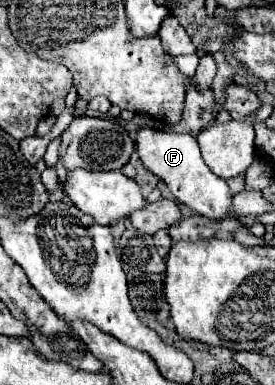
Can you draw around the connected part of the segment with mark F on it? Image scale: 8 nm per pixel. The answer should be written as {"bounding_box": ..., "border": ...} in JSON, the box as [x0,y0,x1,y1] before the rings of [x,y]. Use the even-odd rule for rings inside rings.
{"bounding_box":[135,127,259,227],"border":[[[149,127],[140,128],[135,138],[136,151],[139,151],[139,157],[143,161],[143,165],[155,173],[157,177],[161,177],[167,187],[171,189],[171,193],[175,195],[177,201],[185,203],[187,207],[191,207],[195,213],[211,219],[211,221],[219,221],[225,217],[233,217],[235,221],[239,221],[243,227],[251,227],[255,223],[259,223],[259,215],[237,215],[233,213],[233,203],[231,203],[231,189],[227,185],[225,179],[217,177],[203,161],[197,139],[193,135],[185,135],[185,133],[167,133],[167,131],[155,131]]]}

